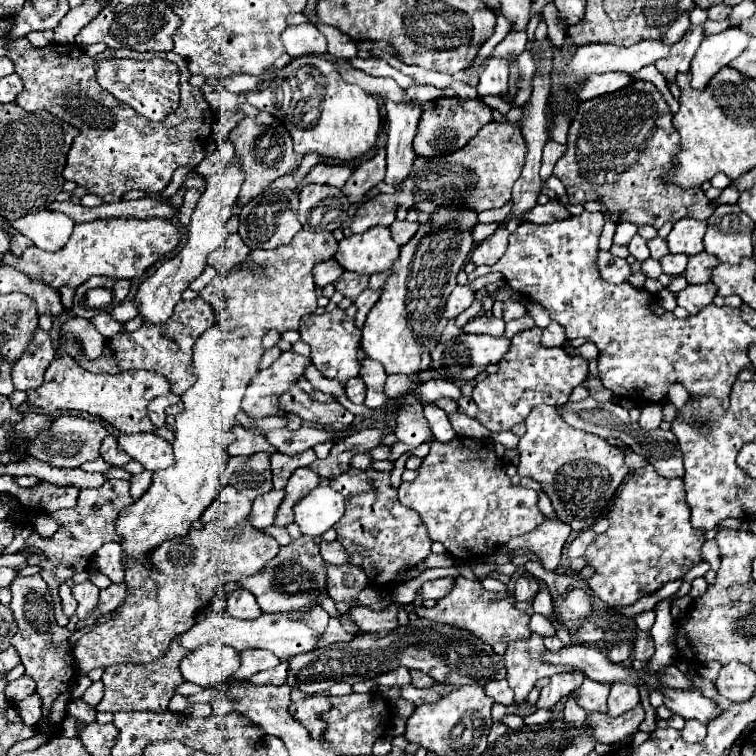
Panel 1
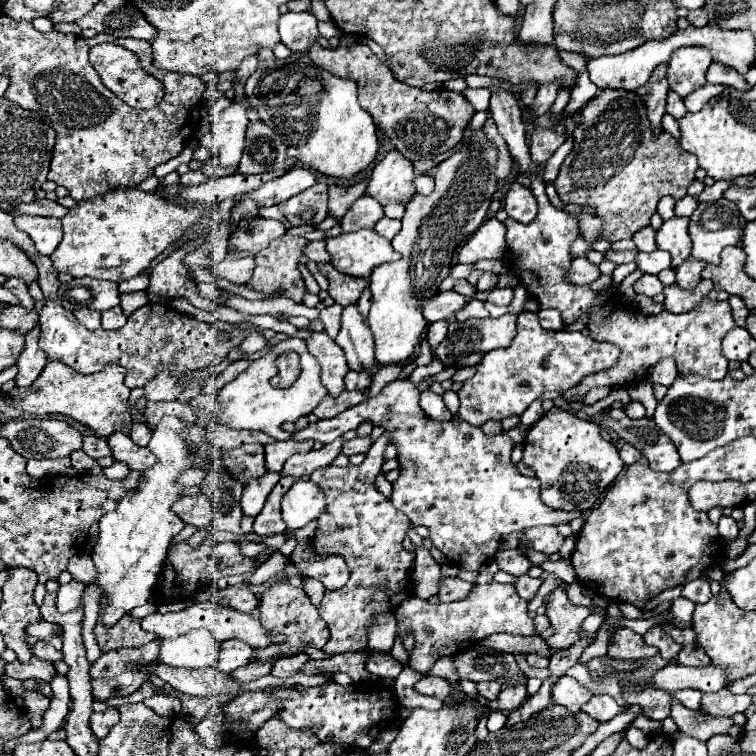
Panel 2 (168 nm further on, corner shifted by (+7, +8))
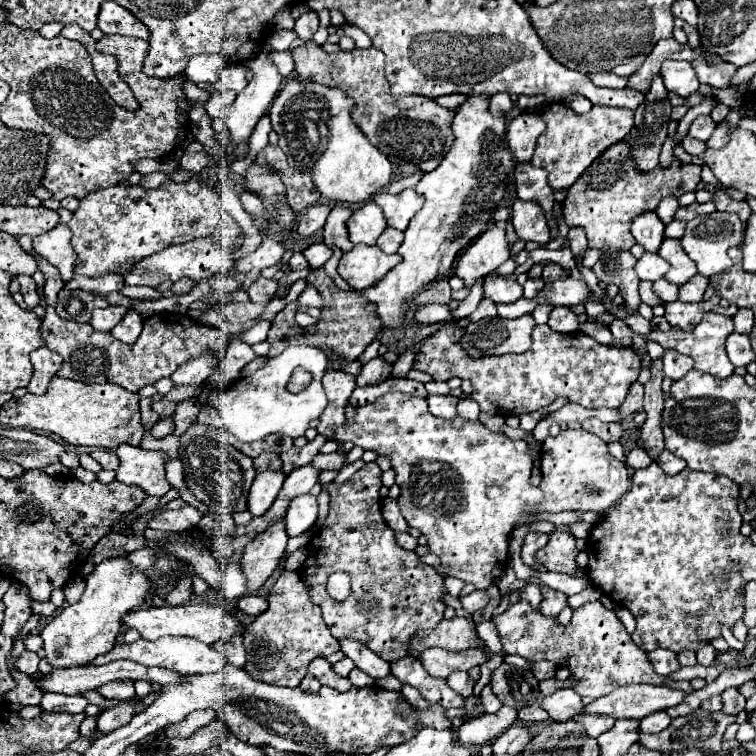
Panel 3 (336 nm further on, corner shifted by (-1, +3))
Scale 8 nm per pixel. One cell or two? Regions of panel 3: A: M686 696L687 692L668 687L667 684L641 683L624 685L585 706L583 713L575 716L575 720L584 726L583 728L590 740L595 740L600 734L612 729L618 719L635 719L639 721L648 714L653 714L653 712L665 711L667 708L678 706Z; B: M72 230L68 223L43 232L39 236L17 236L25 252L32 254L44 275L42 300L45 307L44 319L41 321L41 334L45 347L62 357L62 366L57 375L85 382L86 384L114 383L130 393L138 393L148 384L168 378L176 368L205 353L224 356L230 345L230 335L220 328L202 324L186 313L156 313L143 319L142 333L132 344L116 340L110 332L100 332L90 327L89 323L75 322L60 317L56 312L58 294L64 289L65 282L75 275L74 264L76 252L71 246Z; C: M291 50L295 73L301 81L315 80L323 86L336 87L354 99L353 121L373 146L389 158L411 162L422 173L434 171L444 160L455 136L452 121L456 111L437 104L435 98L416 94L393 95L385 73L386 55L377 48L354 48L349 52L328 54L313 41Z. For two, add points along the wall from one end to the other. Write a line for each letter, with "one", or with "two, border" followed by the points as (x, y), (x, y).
A: two, border (583, 714), (609, 714), (619, 718)
B: two, border (33, 237), (33, 249), (51, 263), (65, 281)
C: one

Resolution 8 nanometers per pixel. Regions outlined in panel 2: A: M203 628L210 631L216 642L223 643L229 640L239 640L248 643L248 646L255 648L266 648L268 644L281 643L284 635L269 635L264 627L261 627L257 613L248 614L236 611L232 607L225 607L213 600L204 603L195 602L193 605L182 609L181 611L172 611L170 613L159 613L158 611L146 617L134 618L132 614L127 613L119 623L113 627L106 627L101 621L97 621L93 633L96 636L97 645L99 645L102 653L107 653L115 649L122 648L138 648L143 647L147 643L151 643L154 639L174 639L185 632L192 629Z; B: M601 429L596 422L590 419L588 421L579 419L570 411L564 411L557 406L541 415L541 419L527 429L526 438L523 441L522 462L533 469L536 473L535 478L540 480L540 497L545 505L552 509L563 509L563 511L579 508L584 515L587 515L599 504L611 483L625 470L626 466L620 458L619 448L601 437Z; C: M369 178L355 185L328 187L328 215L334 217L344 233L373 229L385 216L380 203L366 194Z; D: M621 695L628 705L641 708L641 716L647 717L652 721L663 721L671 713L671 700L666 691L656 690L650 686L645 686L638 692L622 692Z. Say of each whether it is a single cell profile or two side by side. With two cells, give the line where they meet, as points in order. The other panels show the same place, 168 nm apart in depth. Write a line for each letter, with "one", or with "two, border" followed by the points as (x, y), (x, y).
A: two, border (141, 619), (140, 625), (156, 637)
B: one
C: two, border (364, 195), (362, 194), (347, 209), (340, 223)
D: one

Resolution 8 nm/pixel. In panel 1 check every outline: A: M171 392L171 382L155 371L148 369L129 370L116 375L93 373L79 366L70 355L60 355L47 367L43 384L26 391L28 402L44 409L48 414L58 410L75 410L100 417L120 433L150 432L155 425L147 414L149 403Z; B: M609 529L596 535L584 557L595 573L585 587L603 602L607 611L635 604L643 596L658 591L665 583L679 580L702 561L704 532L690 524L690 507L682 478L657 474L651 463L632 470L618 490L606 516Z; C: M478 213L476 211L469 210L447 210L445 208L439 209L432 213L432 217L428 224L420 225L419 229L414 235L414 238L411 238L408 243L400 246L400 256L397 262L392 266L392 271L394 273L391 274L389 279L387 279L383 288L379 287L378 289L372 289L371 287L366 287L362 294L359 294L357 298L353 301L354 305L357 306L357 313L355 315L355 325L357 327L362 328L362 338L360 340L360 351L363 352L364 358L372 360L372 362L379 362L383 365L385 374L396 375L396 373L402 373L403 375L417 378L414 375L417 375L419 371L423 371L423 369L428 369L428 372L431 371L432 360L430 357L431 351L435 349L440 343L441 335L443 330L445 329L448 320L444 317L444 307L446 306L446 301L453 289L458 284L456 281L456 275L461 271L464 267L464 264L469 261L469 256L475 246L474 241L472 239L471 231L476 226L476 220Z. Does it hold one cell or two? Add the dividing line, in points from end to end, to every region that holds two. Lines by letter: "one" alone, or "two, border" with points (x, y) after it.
A: one
B: one
C: two, border (383, 288), (380, 296), (367, 311), (362, 328)

